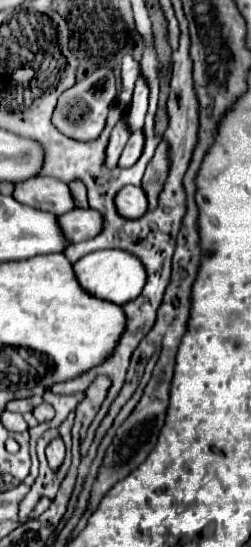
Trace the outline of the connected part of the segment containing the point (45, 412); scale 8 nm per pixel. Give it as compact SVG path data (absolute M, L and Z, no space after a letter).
M40 403L40 405L36 405L34 409L32 409L32 413L34 413L34 417L38 419L38 421L50 421L52 417L54 417L54 409L52 409L52 405L50 403Z

